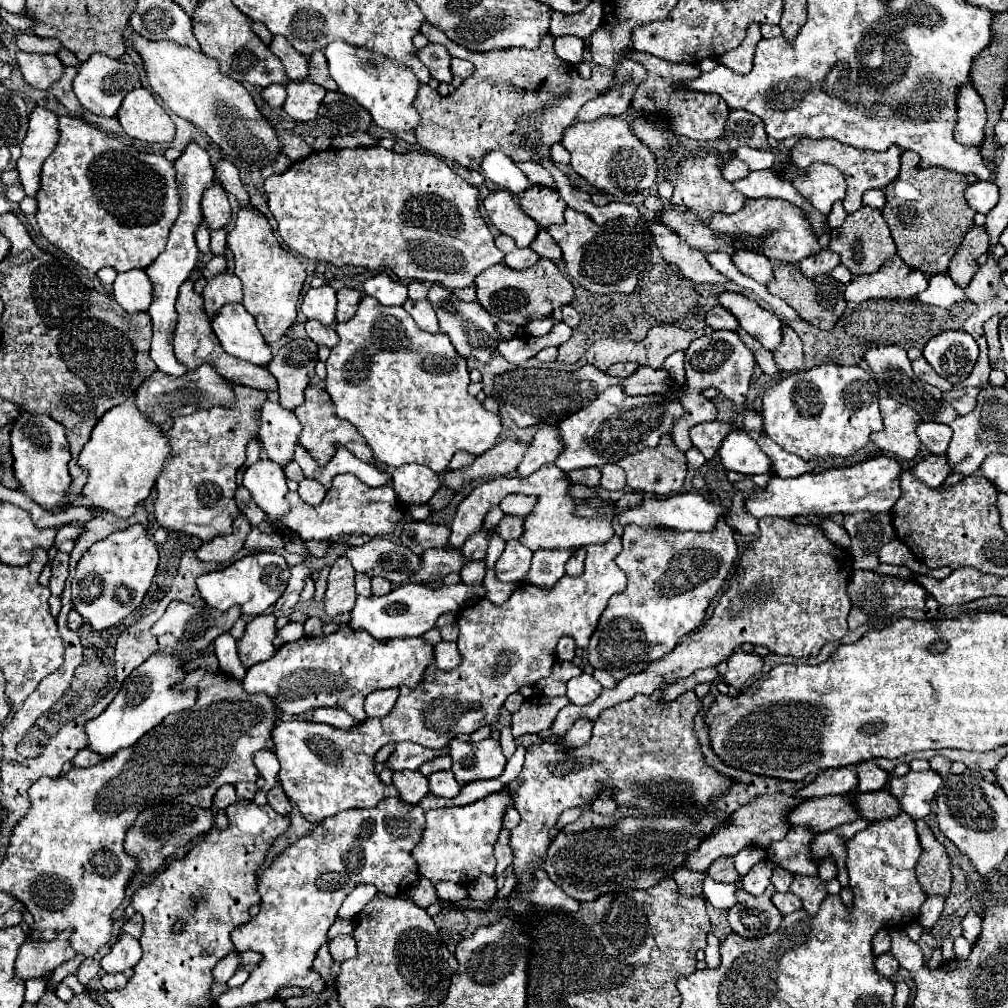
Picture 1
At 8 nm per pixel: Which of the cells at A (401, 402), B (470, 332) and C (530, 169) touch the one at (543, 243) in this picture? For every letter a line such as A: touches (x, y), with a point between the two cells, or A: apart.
A: apart
B: apart
C: apart

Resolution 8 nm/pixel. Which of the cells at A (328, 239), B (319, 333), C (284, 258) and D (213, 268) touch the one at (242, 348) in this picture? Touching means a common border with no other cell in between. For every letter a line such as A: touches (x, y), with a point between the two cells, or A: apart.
A: apart
B: apart
C: touches (255, 322)
D: apart

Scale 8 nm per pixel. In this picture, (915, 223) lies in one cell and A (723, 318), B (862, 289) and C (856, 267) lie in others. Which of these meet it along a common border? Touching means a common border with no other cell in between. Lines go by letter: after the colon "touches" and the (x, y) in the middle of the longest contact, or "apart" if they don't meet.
A: apart
B: touches (910, 266)
C: touches (889, 230)

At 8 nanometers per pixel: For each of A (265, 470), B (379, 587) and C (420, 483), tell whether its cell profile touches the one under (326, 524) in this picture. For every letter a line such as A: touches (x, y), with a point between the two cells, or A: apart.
A: touches (286, 512)
B: apart
C: touches (396, 494)

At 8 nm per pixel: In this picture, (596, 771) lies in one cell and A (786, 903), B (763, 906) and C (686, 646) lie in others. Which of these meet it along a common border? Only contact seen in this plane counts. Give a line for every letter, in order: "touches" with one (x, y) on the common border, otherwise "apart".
A: apart
B: apart
C: touches (628, 699)

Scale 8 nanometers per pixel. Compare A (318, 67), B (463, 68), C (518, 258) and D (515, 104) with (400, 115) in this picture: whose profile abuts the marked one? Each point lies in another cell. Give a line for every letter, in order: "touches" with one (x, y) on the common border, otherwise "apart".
A: touches (329, 71)
B: apart
C: apart
D: touches (417, 111)

